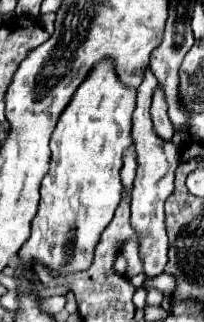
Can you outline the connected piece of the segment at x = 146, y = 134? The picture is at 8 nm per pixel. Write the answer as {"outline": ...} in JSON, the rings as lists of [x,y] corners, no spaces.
{"outline":[[[146,70],[144,82],[138,86],[138,100],[136,100],[136,110],[132,116],[132,138],[134,138],[134,148],[138,154],[138,172],[136,172],[134,190],[132,190],[130,224],[136,230],[136,238],[140,242],[140,258],[144,262],[146,278],[152,278],[164,272],[164,266],[168,262],[168,238],[164,230],[164,202],[174,190],[174,170],[180,158],[180,148],[176,144],[168,144],[160,140],[152,128],[150,102],[152,102],[154,88],[156,88],[156,78],[150,70]]]}

